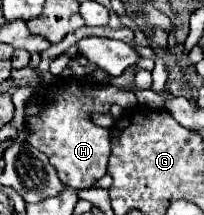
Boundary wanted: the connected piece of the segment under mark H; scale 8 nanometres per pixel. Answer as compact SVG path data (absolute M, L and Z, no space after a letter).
M70 79L58 87L50 87L50 91L52 95L46 99L44 105L40 105L38 113L24 115L24 143L40 149L48 157L64 185L76 189L90 189L100 177L106 175L106 165L110 157L110 129L96 125L92 121L92 115L110 113L110 107L114 103L136 105L136 95L110 83L88 85L76 79Z

